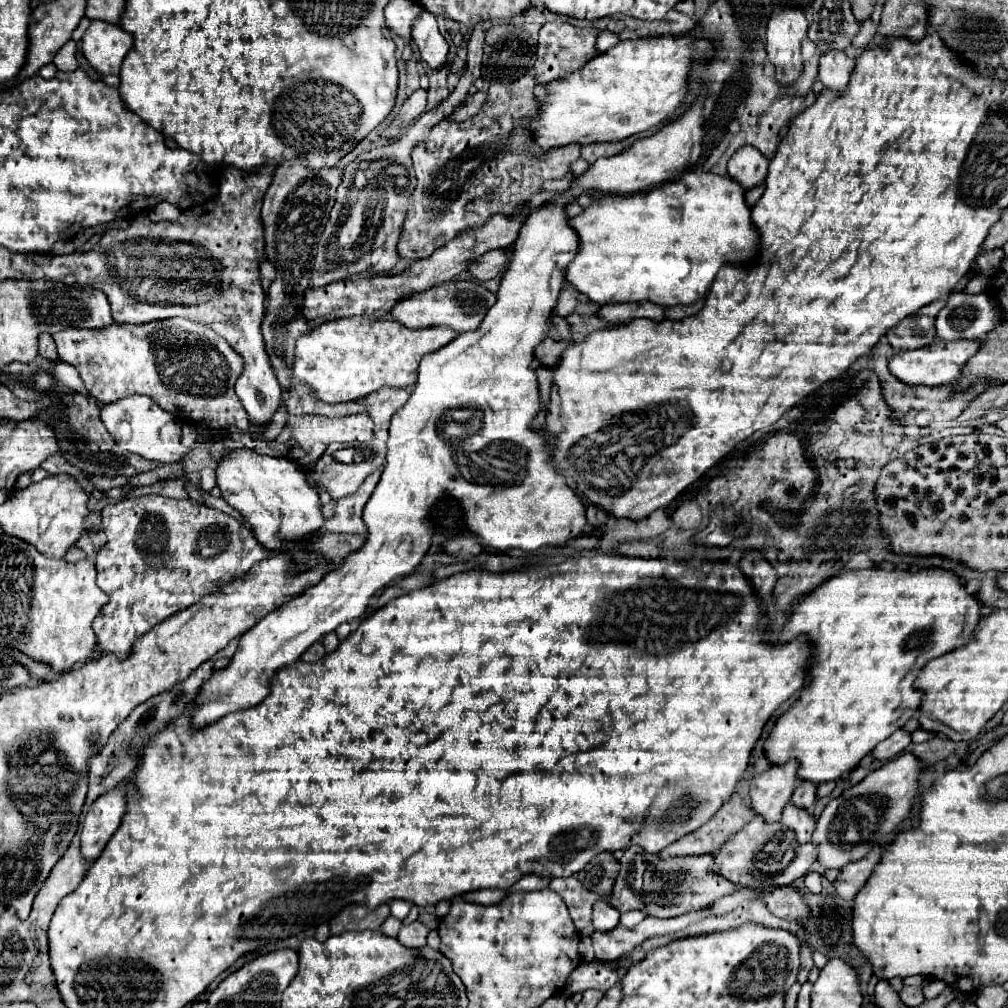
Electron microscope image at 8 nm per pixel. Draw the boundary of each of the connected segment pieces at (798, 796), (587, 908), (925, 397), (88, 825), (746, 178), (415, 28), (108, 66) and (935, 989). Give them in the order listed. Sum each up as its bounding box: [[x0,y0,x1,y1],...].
[[790,779,817,809],[550,876,596,937],[872,352,990,427],[80,782,128,862],[728,146,768,192],[412,10,448,70],[82,20,132,76],[924,980,946,1000]]

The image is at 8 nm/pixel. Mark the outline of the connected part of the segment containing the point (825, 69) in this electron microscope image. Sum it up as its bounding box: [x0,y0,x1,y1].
[818,50,856,90]

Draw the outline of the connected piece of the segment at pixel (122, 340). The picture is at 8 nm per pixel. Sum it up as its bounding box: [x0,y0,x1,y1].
[52,318,248,432]

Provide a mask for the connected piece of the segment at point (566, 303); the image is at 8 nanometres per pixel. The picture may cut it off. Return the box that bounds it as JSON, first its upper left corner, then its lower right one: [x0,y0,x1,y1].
[552,284,580,318]

